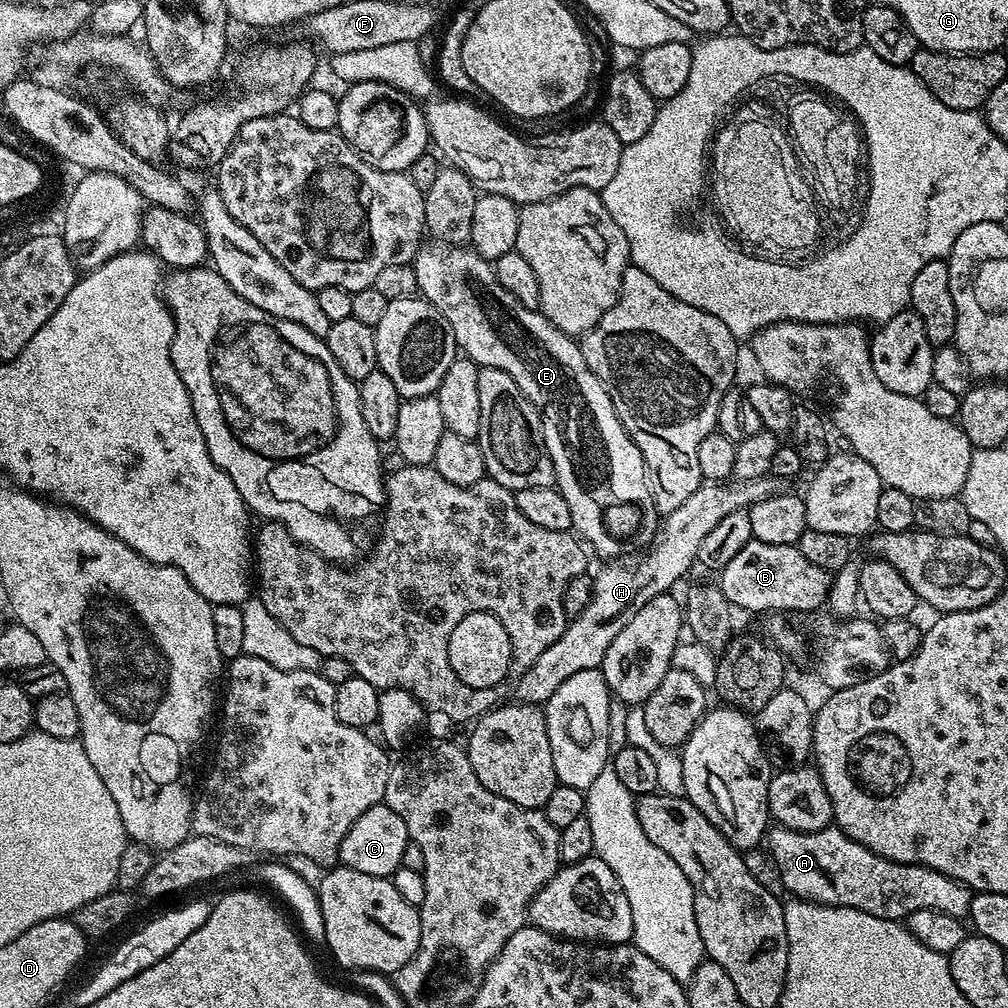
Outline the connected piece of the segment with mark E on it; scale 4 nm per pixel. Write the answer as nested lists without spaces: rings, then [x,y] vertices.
[[[421,243],[411,261],[419,295],[444,315],[463,355],[481,368],[506,370],[522,394],[540,409],[546,450],[556,471],[555,487],[570,506],[575,535],[612,556],[616,544],[608,537],[608,504],[644,504],[636,512],[636,532],[655,537],[658,516],[656,520],[656,508],[648,504],[652,496],[654,500],[648,467],[622,426],[606,386],[586,366],[579,343],[554,327],[543,312],[522,306],[496,281],[493,261],[483,260],[475,248],[428,243]]]

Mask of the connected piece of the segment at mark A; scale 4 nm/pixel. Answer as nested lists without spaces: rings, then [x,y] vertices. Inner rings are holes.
[[[835,826],[821,832],[795,832],[789,828],[773,827],[766,836],[766,848],[781,871],[785,893],[829,908],[853,908],[874,914],[883,920],[903,921],[918,910],[941,912],[951,916],[967,917],[974,895],[971,888],[933,868],[921,864],[899,864],[874,854],[866,846],[854,842]]]

